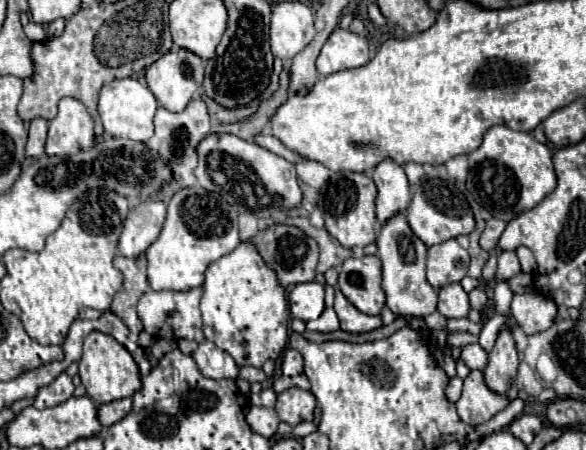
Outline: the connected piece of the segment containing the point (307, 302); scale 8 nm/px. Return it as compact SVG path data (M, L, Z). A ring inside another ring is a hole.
M305 282L297 284L289 292L289 310L293 318L301 318L303 322L315 320L321 316L325 308L325 290L319 282Z

